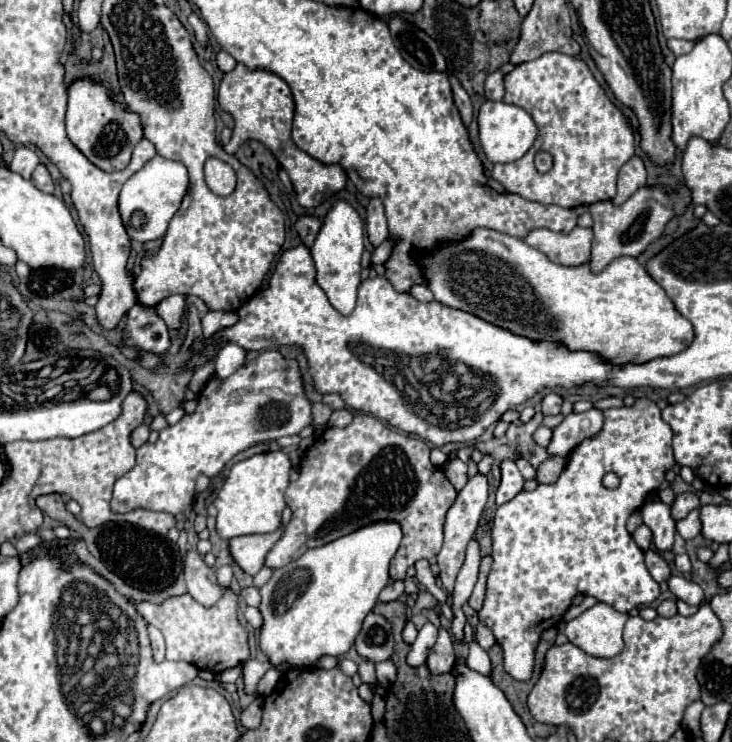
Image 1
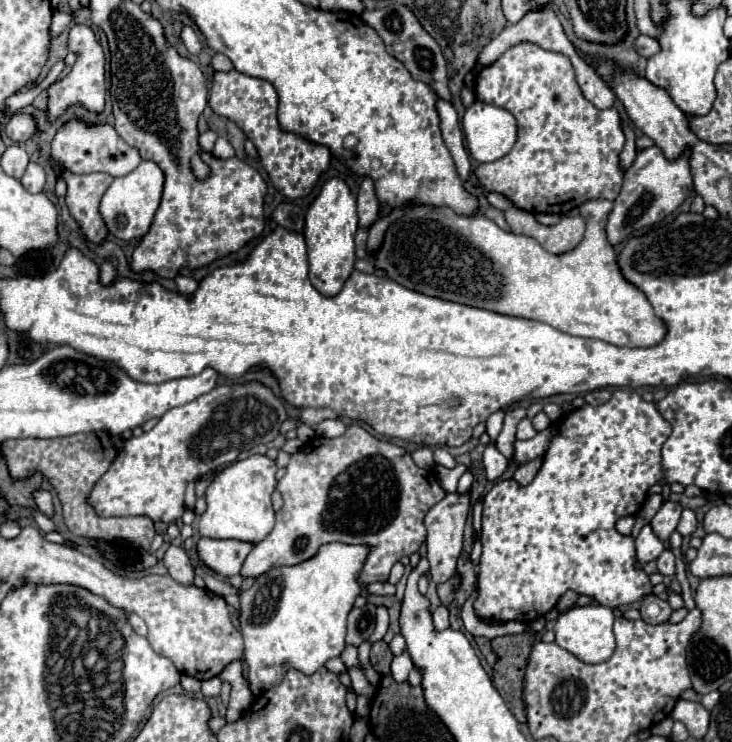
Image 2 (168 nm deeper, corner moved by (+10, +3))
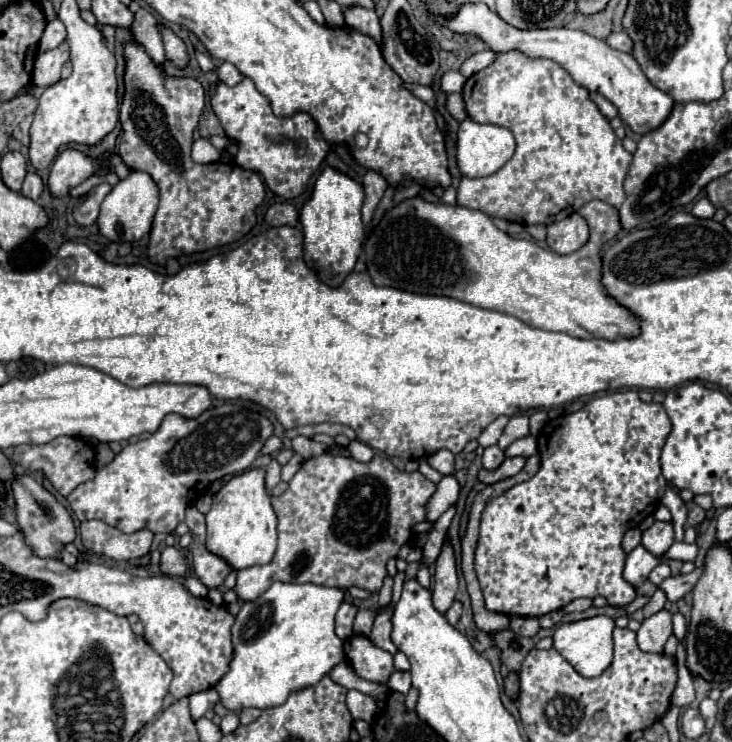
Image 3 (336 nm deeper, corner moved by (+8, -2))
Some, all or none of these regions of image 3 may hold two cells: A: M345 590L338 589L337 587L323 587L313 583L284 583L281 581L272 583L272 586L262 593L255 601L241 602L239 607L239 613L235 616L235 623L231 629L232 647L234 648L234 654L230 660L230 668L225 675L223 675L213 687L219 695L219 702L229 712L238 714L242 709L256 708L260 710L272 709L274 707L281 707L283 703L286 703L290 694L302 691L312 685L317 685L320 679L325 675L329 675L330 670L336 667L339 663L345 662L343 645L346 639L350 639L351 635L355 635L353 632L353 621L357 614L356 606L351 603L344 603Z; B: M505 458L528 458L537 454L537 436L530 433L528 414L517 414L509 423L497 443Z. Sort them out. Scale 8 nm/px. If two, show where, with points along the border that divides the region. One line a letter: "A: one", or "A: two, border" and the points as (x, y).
A: two, border (342, 601), (334, 615), (334, 631), (342, 642)
B: two, border (530, 435), (514, 440), (503, 450)

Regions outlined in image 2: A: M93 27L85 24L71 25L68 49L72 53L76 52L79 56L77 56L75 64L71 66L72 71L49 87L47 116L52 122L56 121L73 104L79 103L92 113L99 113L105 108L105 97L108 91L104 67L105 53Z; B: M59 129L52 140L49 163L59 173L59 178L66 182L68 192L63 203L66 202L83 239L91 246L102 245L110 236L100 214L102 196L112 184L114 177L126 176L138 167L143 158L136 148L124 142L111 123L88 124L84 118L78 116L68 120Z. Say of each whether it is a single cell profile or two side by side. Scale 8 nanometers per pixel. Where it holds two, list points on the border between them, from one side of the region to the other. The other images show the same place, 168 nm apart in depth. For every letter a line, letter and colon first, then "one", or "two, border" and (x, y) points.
A: one
B: two, border (51, 154), (62, 166), (75, 173), (106, 172), (113, 177)

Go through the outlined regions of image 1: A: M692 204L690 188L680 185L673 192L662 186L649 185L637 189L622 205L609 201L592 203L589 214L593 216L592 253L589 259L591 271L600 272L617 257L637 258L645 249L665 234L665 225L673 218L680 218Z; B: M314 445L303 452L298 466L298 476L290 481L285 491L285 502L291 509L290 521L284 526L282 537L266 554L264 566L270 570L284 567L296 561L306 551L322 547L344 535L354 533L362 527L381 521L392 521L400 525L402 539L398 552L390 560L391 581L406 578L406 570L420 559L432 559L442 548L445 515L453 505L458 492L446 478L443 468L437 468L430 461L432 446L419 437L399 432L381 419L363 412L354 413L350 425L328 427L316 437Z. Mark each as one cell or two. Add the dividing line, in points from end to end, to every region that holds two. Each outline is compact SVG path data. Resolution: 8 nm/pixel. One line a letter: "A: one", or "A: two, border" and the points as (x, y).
A: one
B: one

